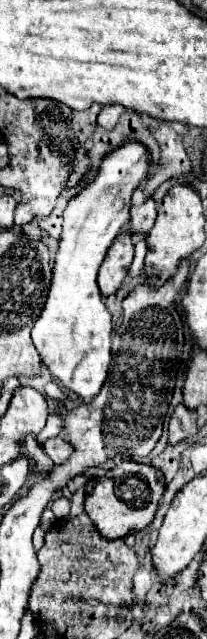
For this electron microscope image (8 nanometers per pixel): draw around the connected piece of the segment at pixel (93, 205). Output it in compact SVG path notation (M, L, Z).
M126 140L102 158L92 184L72 196L64 210L64 230L54 260L52 286L44 312L32 328L32 340L48 370L64 388L84 400L92 400L100 392L112 360L112 314L96 282L98 268L114 238L128 224L132 192L148 178L150 164L148 148L138 140Z

